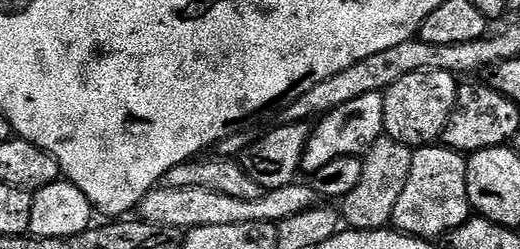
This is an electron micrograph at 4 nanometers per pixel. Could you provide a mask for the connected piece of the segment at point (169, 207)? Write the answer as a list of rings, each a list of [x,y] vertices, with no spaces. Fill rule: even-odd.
[[[296,180],[285,188],[273,188],[261,196],[261,200],[237,200],[233,196],[221,196],[221,192],[209,192],[205,188],[165,188],[160,185],[150,190],[137,207],[142,221],[155,226],[177,226],[186,232],[193,228],[209,228],[225,224],[249,224],[250,222],[273,222],[289,220],[297,212],[305,212],[316,205],[317,199],[310,184]]]

